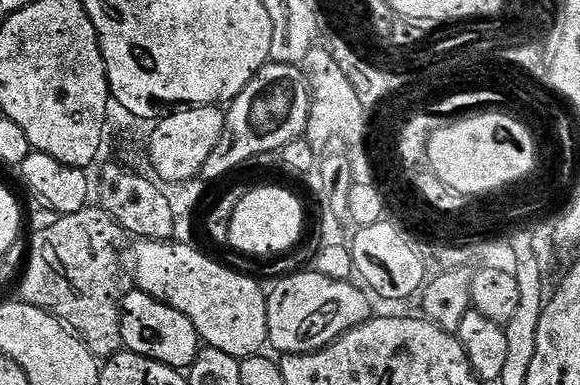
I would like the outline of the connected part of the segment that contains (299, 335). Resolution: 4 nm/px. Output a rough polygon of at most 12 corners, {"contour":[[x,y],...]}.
{"contour":[[291,274],[267,294],[267,340],[312,354],[372,317],[352,282]]}

